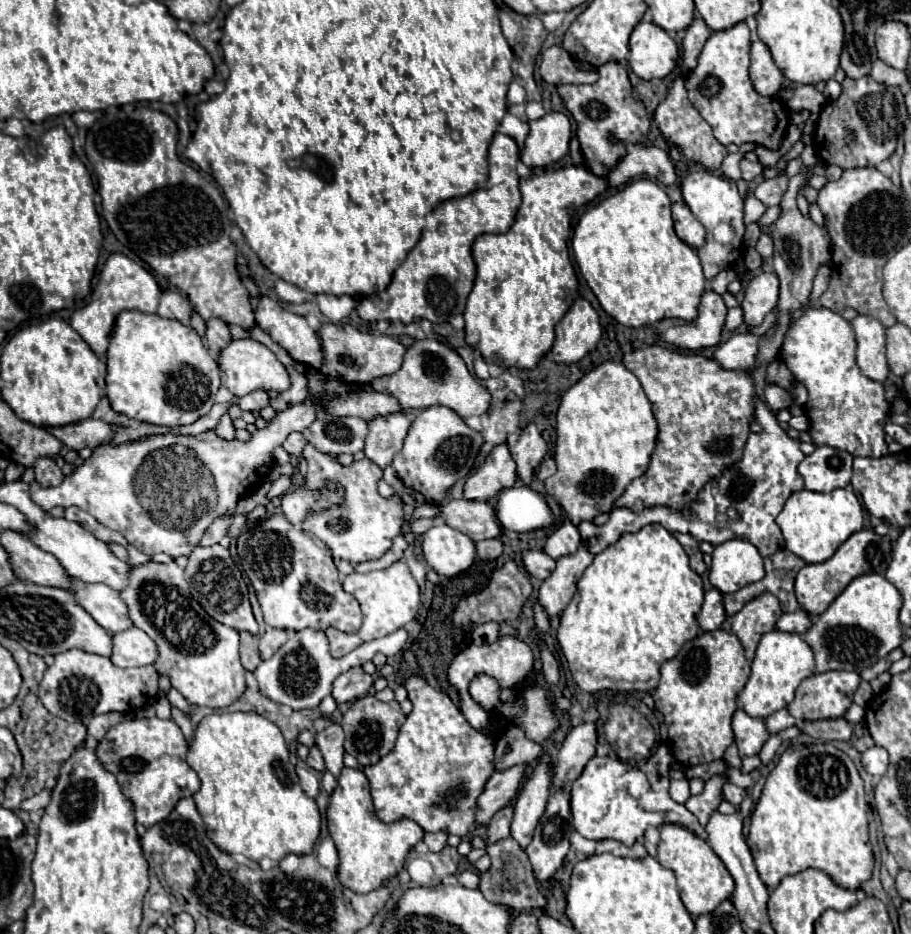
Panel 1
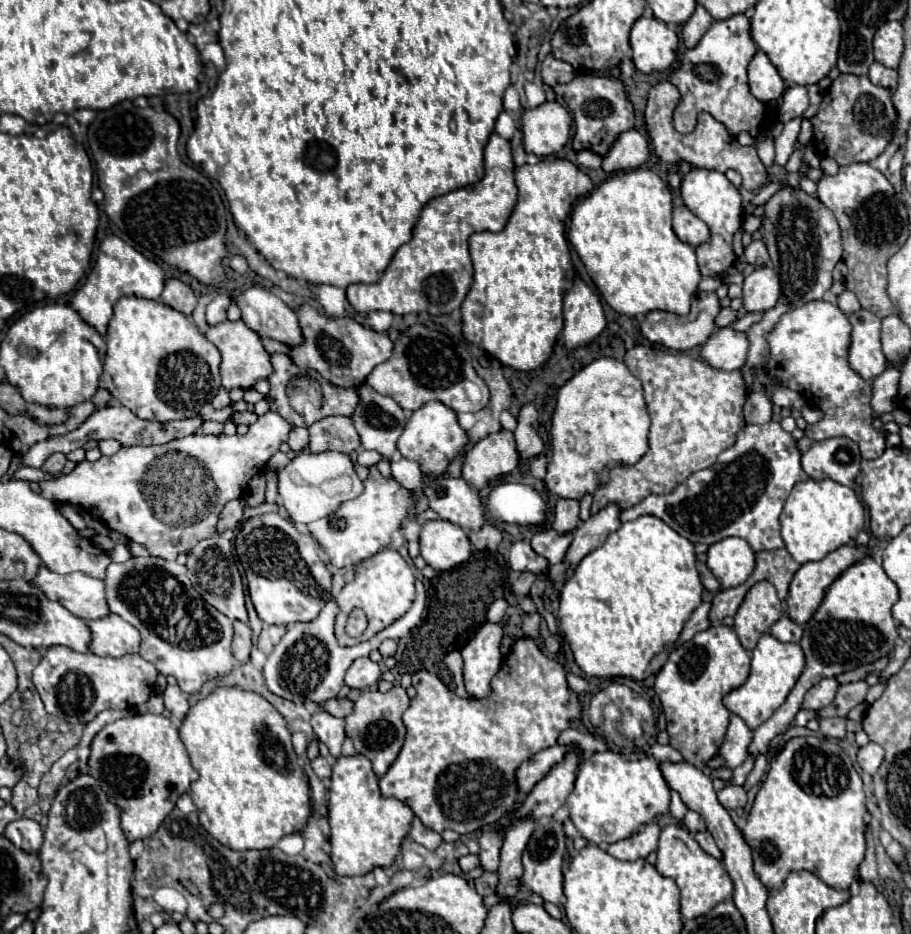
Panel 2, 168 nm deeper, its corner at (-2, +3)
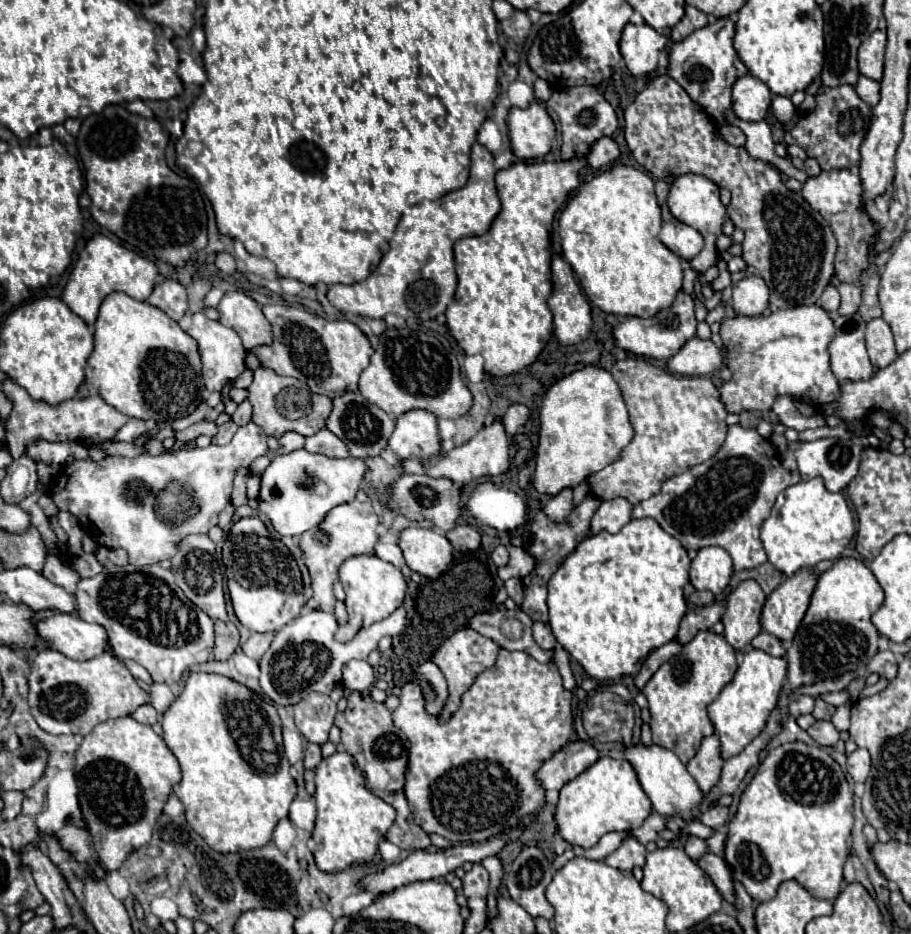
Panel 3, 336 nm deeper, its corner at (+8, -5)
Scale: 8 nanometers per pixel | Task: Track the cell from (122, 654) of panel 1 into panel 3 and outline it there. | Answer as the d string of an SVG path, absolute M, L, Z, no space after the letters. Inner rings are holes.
M51 615L39 621L39 633L51 649L61 651L69 659L87 661L107 649L107 629L99 623L87 623L77 615Z

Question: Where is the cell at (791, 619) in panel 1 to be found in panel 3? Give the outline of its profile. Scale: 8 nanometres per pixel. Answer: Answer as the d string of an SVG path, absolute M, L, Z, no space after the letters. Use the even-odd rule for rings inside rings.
M761 631L753 641L751 645L755 649L763 649L763 651L769 651L769 655L773 657L785 657L785 647L781 643L781 639L777 639L775 635L767 633L767 631Z

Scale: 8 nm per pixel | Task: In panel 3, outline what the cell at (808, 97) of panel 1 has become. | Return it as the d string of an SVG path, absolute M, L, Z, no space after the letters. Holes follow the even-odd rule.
M775 95L773 101L771 101L771 111L775 115L775 119L779 123L789 123L795 115L797 115L797 107L791 103L789 97L781 97L781 95Z

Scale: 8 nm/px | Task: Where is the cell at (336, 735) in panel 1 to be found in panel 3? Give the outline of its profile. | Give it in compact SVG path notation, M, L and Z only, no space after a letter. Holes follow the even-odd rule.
M309 693L295 707L295 725L301 735L315 745L325 745L337 713L335 703L325 693Z

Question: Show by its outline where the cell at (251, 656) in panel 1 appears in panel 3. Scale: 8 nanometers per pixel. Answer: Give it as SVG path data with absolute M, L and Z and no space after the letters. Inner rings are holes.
M215 621L215 649L213 655L217 661L227 661L239 645L239 631L237 627L227 621Z

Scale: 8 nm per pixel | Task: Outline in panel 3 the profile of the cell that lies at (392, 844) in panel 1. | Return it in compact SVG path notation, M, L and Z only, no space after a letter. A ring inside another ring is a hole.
M341 751L323 759L315 767L315 783L317 821L313 829L313 839L317 843L317 867L325 873L341 873L355 863L371 861L377 853L379 843L385 839L389 827L395 821L395 809L367 791L365 777L357 769L355 759Z

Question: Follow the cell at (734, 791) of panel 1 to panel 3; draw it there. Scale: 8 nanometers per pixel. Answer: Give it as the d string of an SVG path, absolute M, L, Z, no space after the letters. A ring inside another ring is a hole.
M713 805L713 807L709 807L709 809L703 813L701 823L707 825L707 827L715 827L715 829L719 829L719 827L723 827L723 825L727 823L727 819L729 819L729 807Z

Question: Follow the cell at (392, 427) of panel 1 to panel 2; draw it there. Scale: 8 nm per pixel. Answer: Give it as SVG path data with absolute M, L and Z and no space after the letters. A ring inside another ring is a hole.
M361 383L357 387L357 395L359 395L359 403L357 403L355 413L351 415L351 419L353 419L353 425L355 425L357 433L359 433L359 437L361 437L363 449L379 451L385 459L391 459L395 449L397 449L397 439L405 429L407 413L391 397L385 397L385 395L377 393L367 383Z

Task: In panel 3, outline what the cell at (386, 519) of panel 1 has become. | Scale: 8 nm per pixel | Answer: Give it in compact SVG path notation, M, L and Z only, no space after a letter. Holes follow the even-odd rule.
M359 489L353 503L333 507L333 511L329 511L329 515L323 519L321 525L317 525L301 535L299 547L303 549L305 565L313 579L313 597L317 599L319 609L333 611L335 597L333 597L331 587L337 581L339 565L345 559L355 557L355 555L373 555L373 547L379 539L377 525L379 525L379 515L373 511L373 499L367 489Z

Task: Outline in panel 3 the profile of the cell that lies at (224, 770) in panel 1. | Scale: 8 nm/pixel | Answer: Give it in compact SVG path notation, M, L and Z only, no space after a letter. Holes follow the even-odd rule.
M191 673L183 693L163 713L163 741L181 765L181 781L173 793L185 805L189 827L205 839L213 851L237 853L241 849L265 847L275 825L287 817L297 785L289 773L291 765L281 743L281 721L273 705L265 703L241 683L209 673Z

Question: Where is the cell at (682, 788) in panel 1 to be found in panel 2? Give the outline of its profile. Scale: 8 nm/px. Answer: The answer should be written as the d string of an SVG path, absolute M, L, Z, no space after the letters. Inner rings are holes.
M673 791L673 793L671 793L671 803L669 803L669 811L667 811L667 815L675 817L675 819L681 819L681 817L685 815L685 811L687 811L685 803L683 803L683 801L679 799L679 795Z

